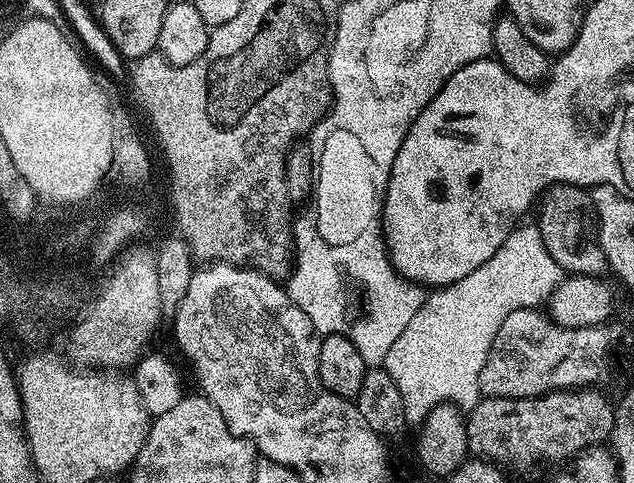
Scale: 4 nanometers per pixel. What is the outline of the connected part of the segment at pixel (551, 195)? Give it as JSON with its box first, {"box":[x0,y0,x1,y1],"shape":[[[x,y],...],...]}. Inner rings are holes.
{"box":[539,184,606,276],"shape":[[[554,184],[544,191],[539,202],[540,206],[541,239],[547,252],[551,252],[551,260],[555,260],[555,264],[559,264],[562,271],[573,276],[601,276],[603,272],[606,273],[605,253],[591,221],[590,195],[580,186]]]}

